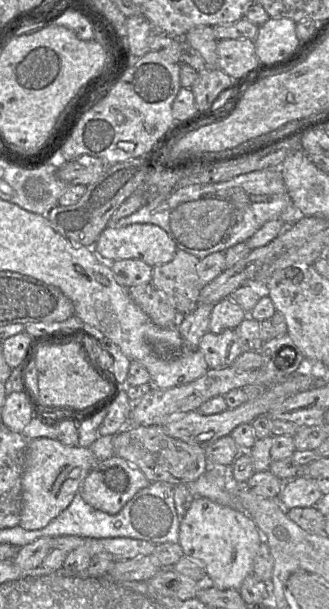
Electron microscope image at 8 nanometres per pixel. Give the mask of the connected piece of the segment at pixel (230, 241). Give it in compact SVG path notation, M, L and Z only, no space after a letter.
M271 166L262 170L241 174L231 180L189 185L176 190L168 196L158 196L153 201L144 204L131 215L120 219L117 223L108 222L108 226L121 228L131 224L153 224L162 228L174 241L178 250L202 259L215 252L223 252L226 249L246 242L267 221L281 218L286 225L294 223L300 216L293 206L287 193L283 180L281 166Z

